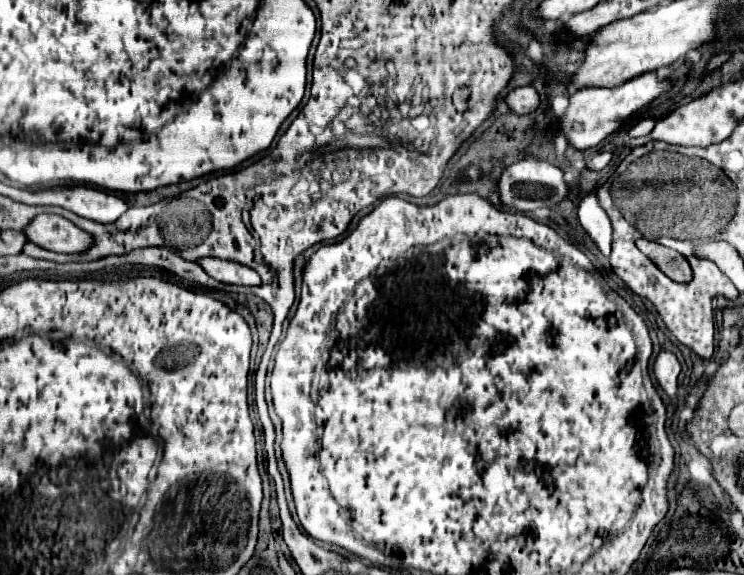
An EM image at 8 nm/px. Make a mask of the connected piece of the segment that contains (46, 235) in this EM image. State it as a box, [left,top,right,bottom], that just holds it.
[22,214,92,252]

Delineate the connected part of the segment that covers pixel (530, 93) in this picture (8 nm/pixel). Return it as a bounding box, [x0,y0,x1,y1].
[504,86,538,114]

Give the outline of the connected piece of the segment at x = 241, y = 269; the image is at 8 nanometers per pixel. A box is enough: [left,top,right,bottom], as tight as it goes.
[196,258,260,284]

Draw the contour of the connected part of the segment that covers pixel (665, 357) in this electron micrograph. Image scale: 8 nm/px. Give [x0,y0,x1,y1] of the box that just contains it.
[654,352,680,398]

